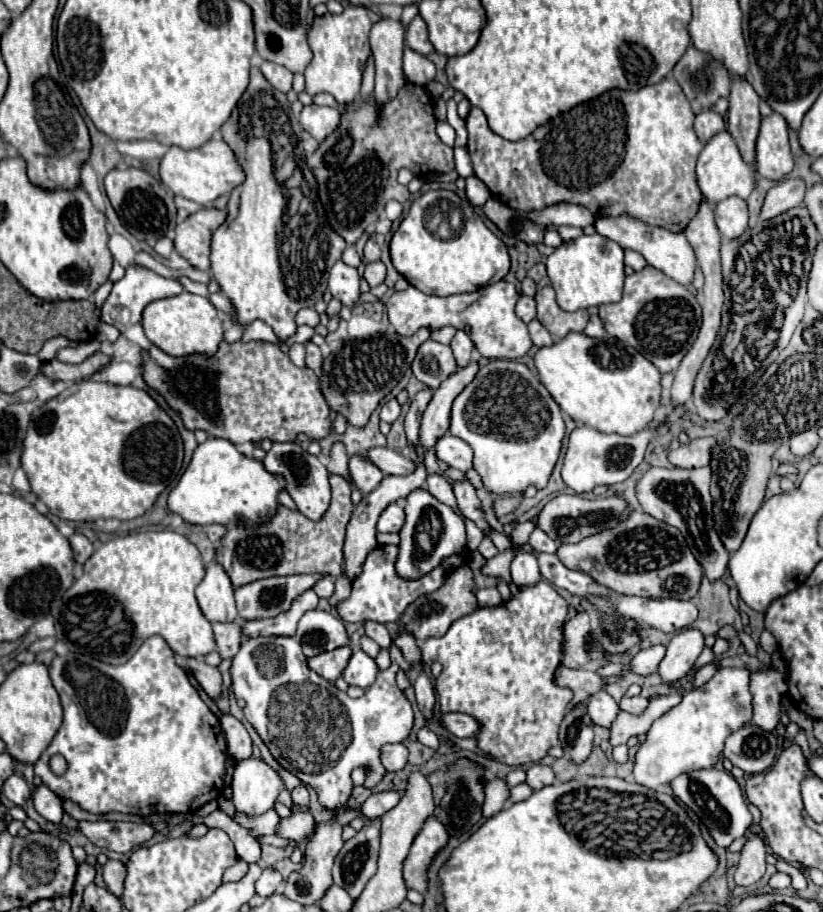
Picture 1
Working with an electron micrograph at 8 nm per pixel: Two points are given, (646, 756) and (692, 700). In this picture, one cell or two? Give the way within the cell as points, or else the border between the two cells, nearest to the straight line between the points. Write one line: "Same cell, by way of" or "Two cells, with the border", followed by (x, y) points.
Same cell, by way of (672, 728)

